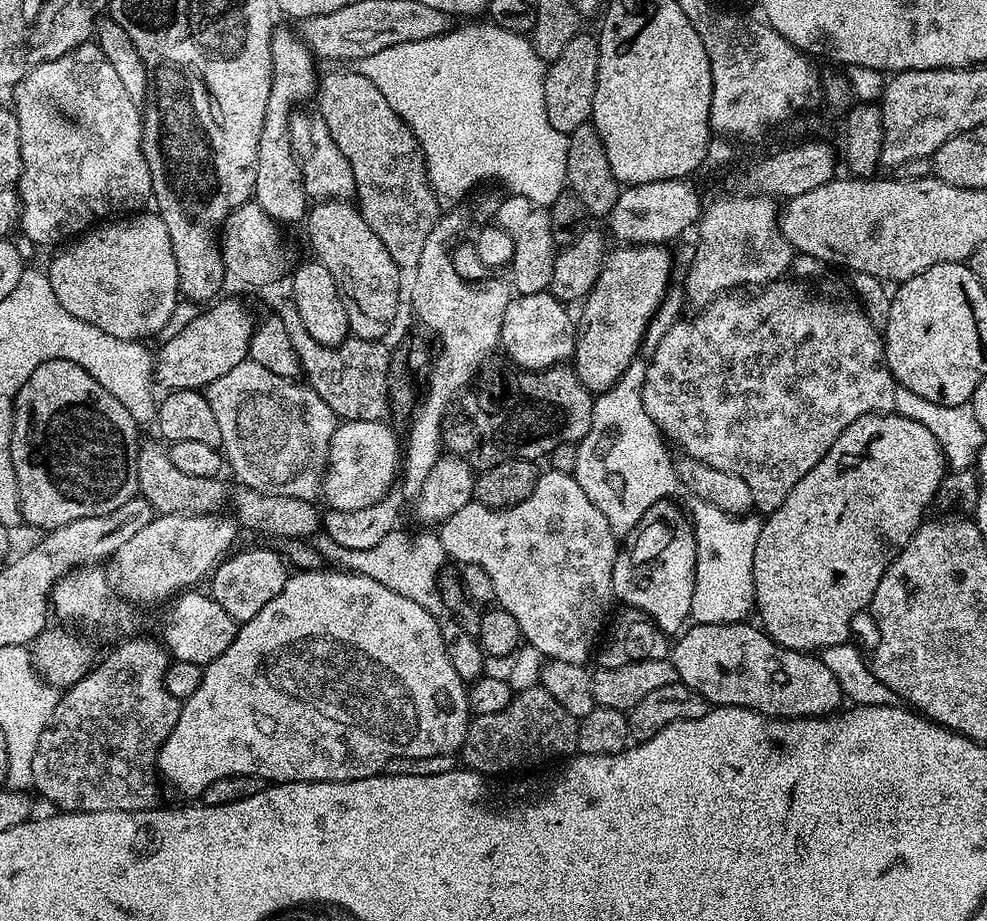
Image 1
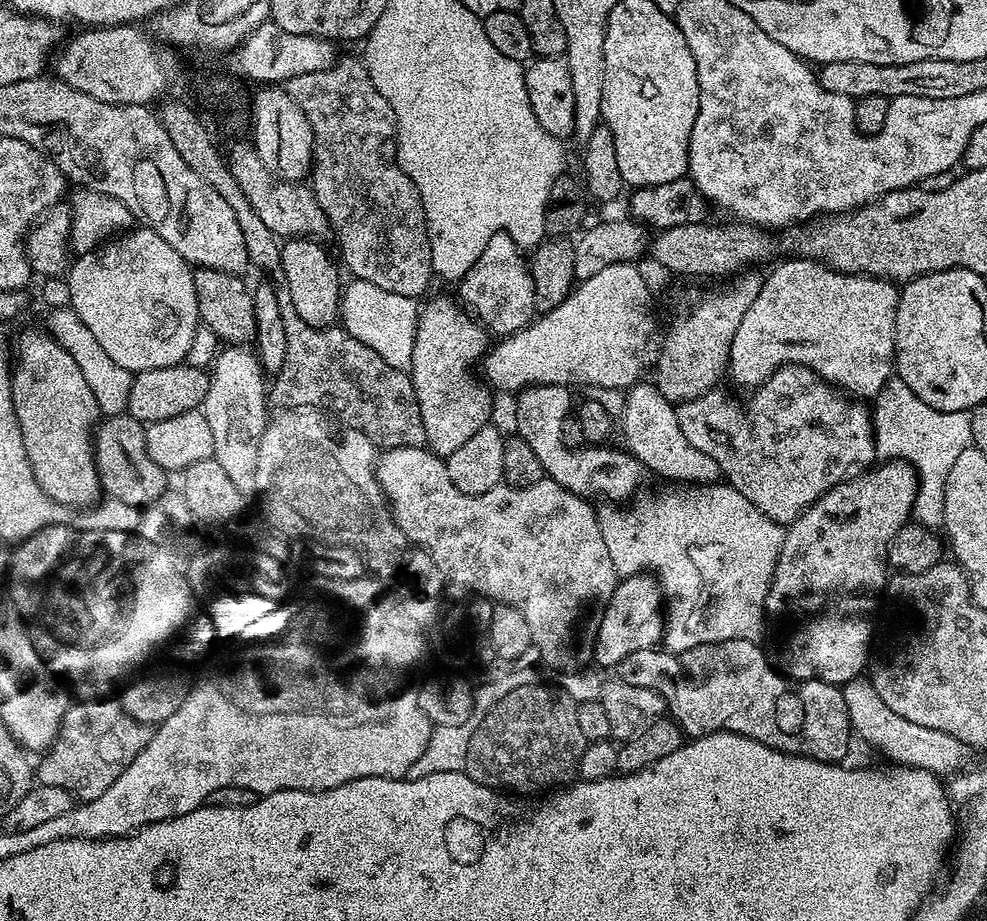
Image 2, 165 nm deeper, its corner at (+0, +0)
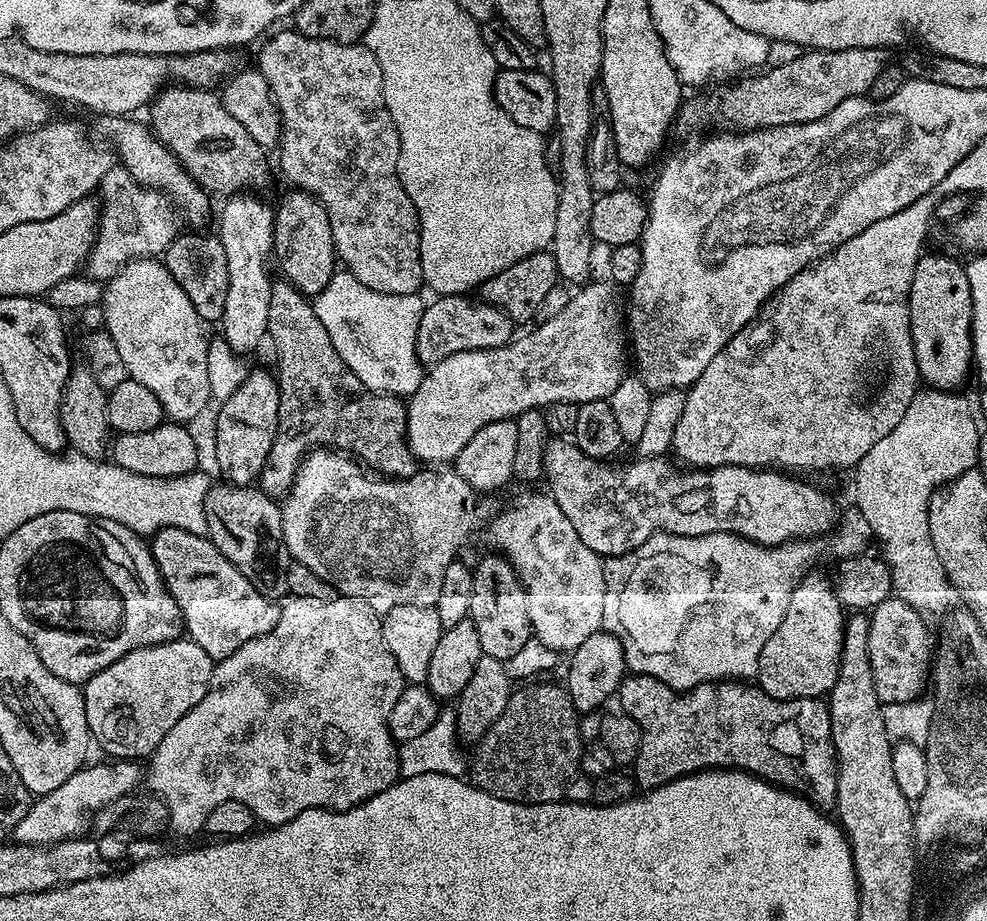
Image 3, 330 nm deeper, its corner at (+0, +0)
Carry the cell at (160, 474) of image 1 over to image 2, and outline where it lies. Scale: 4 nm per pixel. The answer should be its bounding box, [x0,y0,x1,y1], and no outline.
[94,414,170,506]

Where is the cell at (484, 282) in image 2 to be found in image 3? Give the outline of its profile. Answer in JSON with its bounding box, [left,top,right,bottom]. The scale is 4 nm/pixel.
[417,294,514,366]

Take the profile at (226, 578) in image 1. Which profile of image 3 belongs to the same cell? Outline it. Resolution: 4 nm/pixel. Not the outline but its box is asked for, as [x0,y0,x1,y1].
[150,528,281,662]

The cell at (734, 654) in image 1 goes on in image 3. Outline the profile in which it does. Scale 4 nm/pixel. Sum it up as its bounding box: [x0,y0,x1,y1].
[619,674,836,810]

